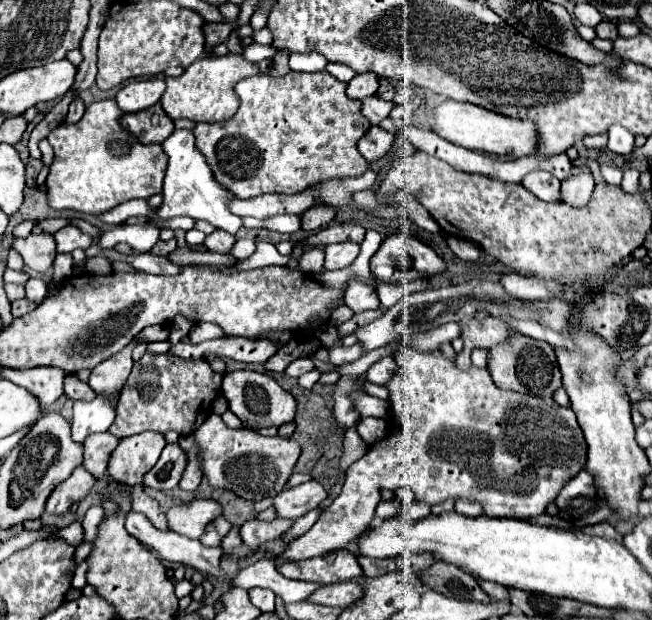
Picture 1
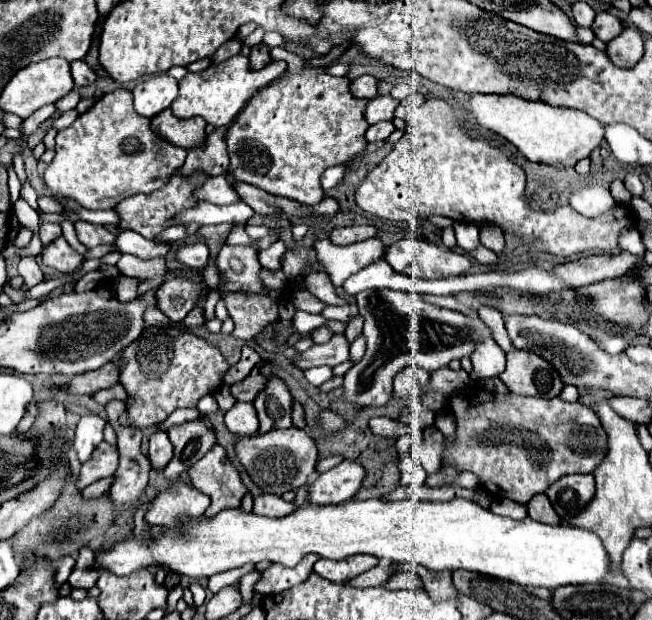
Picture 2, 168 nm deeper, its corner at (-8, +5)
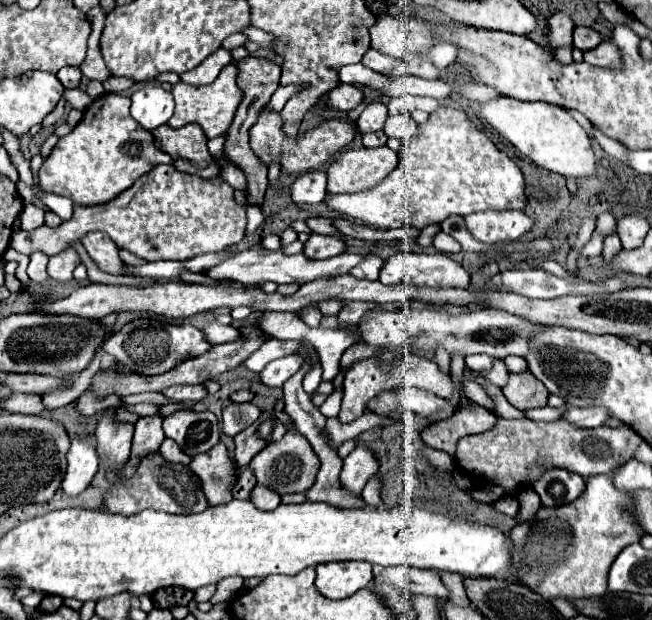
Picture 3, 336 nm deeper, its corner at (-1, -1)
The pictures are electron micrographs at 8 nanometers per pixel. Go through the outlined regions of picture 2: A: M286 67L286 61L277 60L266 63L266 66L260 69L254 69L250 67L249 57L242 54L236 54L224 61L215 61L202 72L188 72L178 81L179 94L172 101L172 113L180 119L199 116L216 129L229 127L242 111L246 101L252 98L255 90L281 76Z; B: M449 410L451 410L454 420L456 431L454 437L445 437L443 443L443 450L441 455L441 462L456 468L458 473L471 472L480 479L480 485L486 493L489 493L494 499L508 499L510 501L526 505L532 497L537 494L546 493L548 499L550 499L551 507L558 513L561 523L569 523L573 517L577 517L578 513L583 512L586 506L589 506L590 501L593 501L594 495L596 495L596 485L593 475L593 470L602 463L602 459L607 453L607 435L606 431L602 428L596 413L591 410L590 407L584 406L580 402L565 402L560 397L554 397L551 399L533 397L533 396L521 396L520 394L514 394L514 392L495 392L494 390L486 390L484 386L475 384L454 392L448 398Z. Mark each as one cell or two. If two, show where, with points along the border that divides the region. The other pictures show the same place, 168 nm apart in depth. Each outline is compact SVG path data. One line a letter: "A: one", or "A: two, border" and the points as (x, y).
A: one
B: two, border (592, 473), (578, 472), (560, 477), (546, 492)

